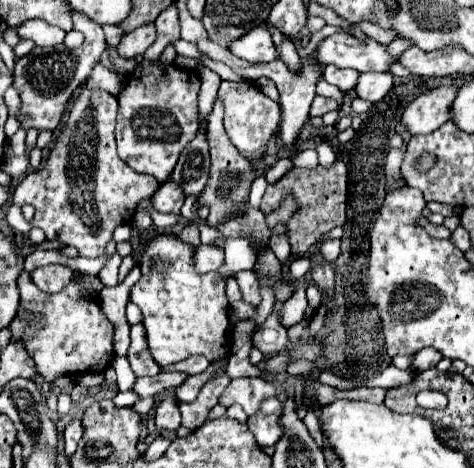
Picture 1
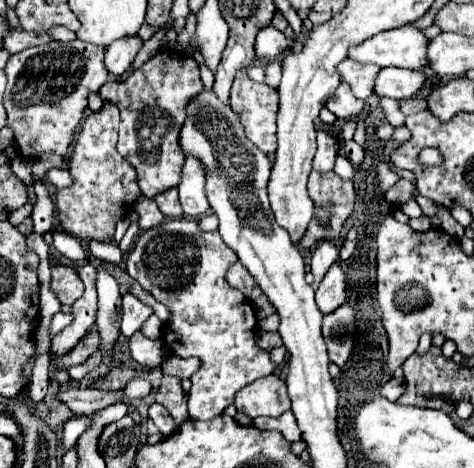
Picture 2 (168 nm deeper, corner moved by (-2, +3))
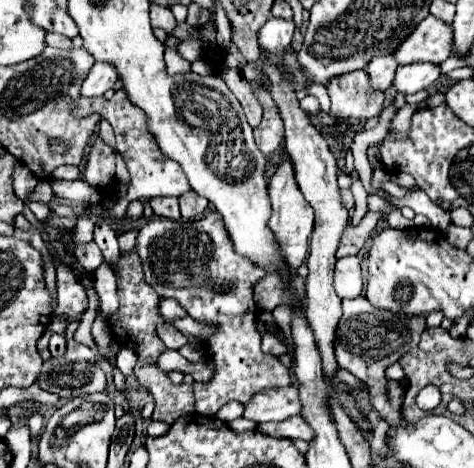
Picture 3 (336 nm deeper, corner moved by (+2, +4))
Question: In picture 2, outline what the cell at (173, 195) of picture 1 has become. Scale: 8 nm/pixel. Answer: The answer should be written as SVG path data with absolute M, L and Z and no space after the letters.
M169 189L167 193L161 193L159 197L155 197L155 203L159 205L159 211L169 217L169 219L175 219L175 217L183 217L183 209L179 205L179 197L177 197L177 189Z

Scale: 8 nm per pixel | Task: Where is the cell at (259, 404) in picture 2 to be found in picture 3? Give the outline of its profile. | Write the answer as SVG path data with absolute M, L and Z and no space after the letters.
M291 384L287 388L267 388L257 392L247 404L243 418L253 422L281 422L289 416L301 412L297 388Z

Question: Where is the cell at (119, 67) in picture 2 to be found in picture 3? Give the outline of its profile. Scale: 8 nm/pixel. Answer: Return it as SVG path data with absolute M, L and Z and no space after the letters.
M95 62L93 68L91 68L91 72L87 74L87 78L83 80L81 94L83 96L101 96L109 88L113 88L115 82L117 82L115 68L111 68L111 64L99 64L99 62Z

